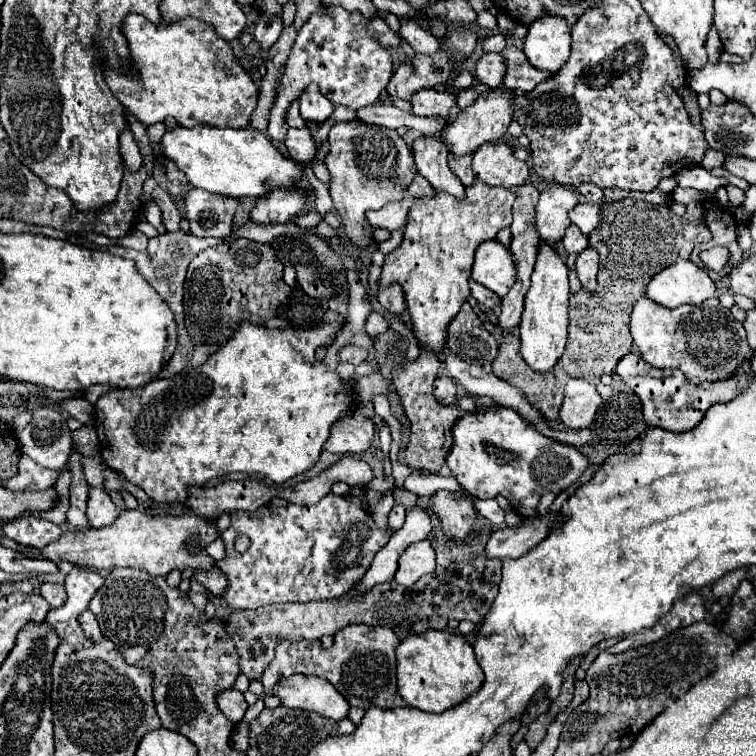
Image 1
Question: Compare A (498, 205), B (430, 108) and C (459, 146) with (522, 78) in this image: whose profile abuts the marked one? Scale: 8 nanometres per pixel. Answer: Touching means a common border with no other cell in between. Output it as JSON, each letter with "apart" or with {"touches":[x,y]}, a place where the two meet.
{"A":"apart","B":"apart","C":{"touches":[507,88]}}

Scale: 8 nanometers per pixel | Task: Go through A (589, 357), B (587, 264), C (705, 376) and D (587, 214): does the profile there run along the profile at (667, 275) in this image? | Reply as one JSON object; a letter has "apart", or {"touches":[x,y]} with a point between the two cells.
{"A":{"touches":[662,270]},"B":"apart","C":{"touches":[676,306]},"D":"apart"}

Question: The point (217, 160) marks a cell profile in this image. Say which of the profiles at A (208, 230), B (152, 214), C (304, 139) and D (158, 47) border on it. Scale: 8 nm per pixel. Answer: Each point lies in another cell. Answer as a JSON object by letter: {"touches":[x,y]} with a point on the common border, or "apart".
{"A":{"touches":[214,192]},"B":"apart","C":{"touches":[296,160]},"D":{"touches":[212,125]}}

